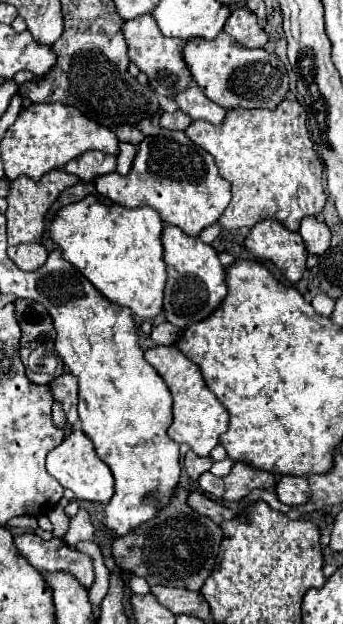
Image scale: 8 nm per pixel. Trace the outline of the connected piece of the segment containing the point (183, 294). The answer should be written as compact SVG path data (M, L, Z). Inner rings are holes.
M166 226L162 234L164 262L168 266L168 282L164 290L164 312L166 320L178 328L188 328L190 324L206 320L226 298L226 268L218 260L218 252L204 244L200 238L190 238L180 232L180 228Z

